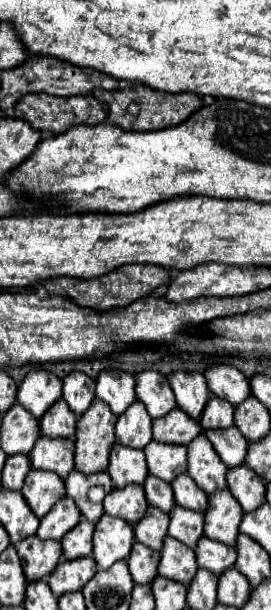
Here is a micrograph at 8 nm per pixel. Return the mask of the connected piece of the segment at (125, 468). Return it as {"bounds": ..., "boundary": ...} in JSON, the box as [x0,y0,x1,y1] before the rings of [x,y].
{"bounds":[107,443,149,487],"boundary":[[[115,443],[111,447],[107,473],[111,475],[115,487],[125,487],[129,483],[141,485],[145,481],[145,477],[149,475],[143,451]]]}

